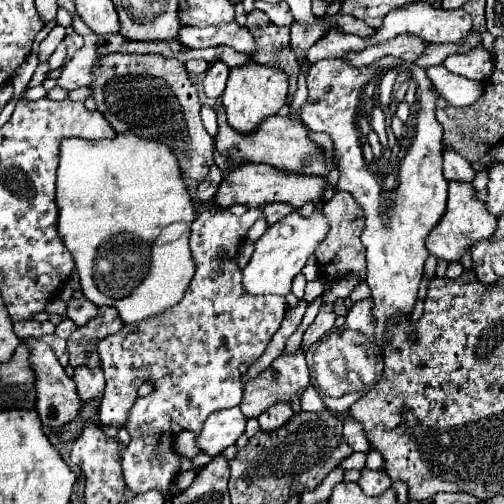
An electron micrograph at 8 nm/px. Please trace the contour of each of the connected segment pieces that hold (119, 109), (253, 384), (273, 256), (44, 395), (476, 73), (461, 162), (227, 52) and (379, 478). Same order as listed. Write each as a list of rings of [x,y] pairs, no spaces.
[[[112,52],[106,56],[100,56],[92,68],[92,84],[88,86],[96,108],[104,118],[110,122],[110,126],[118,134],[136,134],[146,140],[160,140],[166,144],[174,156],[178,158],[182,174],[190,176],[192,180],[202,180],[208,176],[212,164],[214,164],[214,142],[212,136],[206,132],[202,118],[200,118],[200,104],[198,104],[198,92],[194,84],[188,78],[188,72],[184,68],[184,62],[176,58],[164,58],[158,54],[124,54],[124,52]]]
[[[298,348],[294,354],[280,354],[264,372],[260,372],[254,380],[248,380],[244,384],[244,396],[240,402],[240,410],[246,418],[258,418],[268,406],[276,402],[290,402],[292,396],[306,390],[310,384],[310,374],[304,360],[304,350]]]
[[[292,212],[284,220],[268,226],[264,236],[256,240],[256,250],[242,270],[242,288],[248,296],[258,294],[290,294],[292,278],[304,268],[308,256],[316,250],[316,244],[326,236],[328,220],[324,220],[322,212],[314,212],[310,218],[302,218]]]
[[[28,338],[24,340],[24,344],[28,346],[30,350],[30,366],[34,370],[34,376],[36,376],[36,410],[38,410],[38,416],[42,420],[44,426],[50,426],[50,428],[60,428],[62,424],[70,422],[76,418],[78,410],[80,410],[80,398],[76,396],[76,384],[72,382],[72,378],[66,376],[64,368],[60,366],[58,358],[54,356],[54,352],[50,350],[50,346],[40,340],[40,338]]]
[[[482,46],[472,50],[470,54],[448,56],[444,60],[444,66],[454,74],[460,74],[464,78],[478,80],[478,82],[486,82],[494,72],[494,60]]]
[[[444,148],[444,178],[446,180],[466,180],[466,182],[472,182],[474,168],[456,150]]]
[[[228,45],[219,46],[222,49],[221,60],[227,64],[230,68],[234,66],[242,66],[250,60],[250,55],[246,52],[238,52]]]
[[[364,468],[358,484],[360,484],[360,488],[364,490],[366,496],[380,496],[380,494],[384,494],[391,487],[392,481],[382,470],[372,472],[372,470],[366,470]]]

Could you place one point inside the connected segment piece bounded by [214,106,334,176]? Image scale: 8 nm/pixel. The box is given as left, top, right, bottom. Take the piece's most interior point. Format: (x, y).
(282, 144)

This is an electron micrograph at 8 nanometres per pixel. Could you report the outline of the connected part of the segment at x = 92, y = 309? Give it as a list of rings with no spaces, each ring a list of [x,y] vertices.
[[[84,298],[84,300],[72,300],[68,304],[68,318],[74,320],[78,326],[82,326],[84,322],[92,320],[96,314],[98,314],[98,306],[92,304],[90,300]]]

